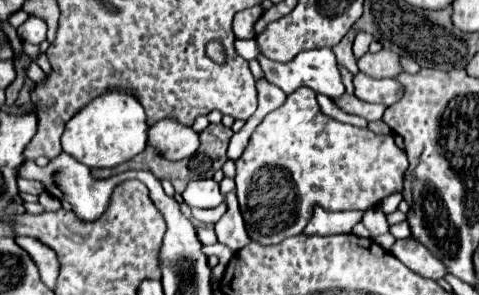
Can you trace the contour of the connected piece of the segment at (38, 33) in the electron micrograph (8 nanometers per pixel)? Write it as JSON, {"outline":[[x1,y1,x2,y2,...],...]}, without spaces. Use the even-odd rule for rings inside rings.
{"outline":[[29,16,19,28,17,34,21,34,21,40,25,42,33,42,33,44,41,44,45,40,45,22,39,16]]}

